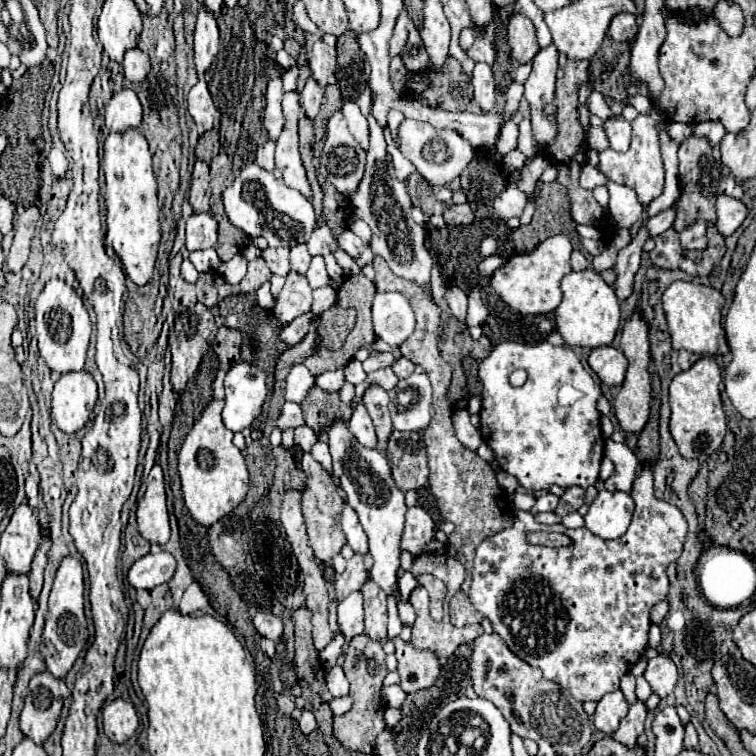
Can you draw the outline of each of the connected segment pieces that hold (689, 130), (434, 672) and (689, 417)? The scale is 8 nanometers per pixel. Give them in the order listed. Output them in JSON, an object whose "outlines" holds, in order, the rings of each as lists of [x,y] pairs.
{"outlines":[[[[667,122],[667,134],[669,138],[673,138],[675,144],[683,144],[693,134],[693,126],[681,122]]],[[[401,638],[393,640],[395,644],[395,656],[399,662],[399,676],[401,676],[401,688],[411,694],[423,688],[431,688],[439,676],[439,662],[433,652],[415,650],[409,642],[403,642]]],[[[699,358],[689,370],[673,376],[669,384],[669,404],[671,404],[671,420],[669,432],[681,452],[683,458],[705,458],[713,454],[727,430],[727,420],[719,394],[721,370],[713,358]]]]}

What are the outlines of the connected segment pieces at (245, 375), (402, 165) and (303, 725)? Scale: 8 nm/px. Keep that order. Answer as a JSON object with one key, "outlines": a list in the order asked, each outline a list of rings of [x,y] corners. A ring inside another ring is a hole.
{"outlines":[[[[235,364],[225,378],[223,422],[231,432],[241,432],[261,414],[267,386],[265,372],[253,364]]],[[[385,130],[385,140],[387,140],[387,144],[389,144],[389,154],[393,156],[393,164],[395,164],[397,178],[399,178],[399,180],[405,180],[405,178],[413,174],[413,172],[417,172],[415,166],[413,166],[407,158],[403,158],[403,154],[393,146],[393,140],[391,140],[389,130]]],[[[303,710],[303,716],[301,716],[297,722],[299,722],[299,728],[301,728],[303,734],[311,734],[311,732],[317,728],[315,716],[313,716],[313,712],[309,712],[309,710]]]]}

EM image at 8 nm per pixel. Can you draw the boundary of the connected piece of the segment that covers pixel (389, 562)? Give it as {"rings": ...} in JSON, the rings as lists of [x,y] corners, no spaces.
{"rings":[[[343,420],[331,422],[327,428],[329,434],[329,448],[333,456],[333,470],[335,476],[341,478],[341,486],[345,488],[349,496],[349,504],[359,516],[359,522],[369,538],[369,554],[373,556],[373,582],[377,582],[387,594],[397,596],[397,610],[403,626],[413,626],[415,622],[415,610],[409,600],[405,600],[399,592],[399,576],[397,570],[401,566],[399,556],[401,556],[401,534],[403,534],[403,524],[405,524],[405,494],[395,486],[391,478],[391,468],[387,458],[373,448],[361,446],[349,432],[347,424]]]}

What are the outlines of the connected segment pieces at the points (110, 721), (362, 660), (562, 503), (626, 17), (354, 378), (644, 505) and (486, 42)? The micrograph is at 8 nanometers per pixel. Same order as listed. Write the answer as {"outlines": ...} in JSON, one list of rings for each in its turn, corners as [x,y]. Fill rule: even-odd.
{"outlines":[[[[115,698],[111,704],[103,708],[103,730],[111,742],[127,742],[135,734],[137,726],[139,718],[131,702]]],[[[365,634],[353,636],[345,654],[343,662],[343,672],[351,684],[349,696],[353,700],[353,706],[347,714],[335,716],[333,718],[333,734],[341,742],[345,750],[355,750],[363,754],[373,754],[375,750],[375,738],[379,732],[385,730],[385,720],[383,720],[383,704],[381,704],[381,688],[383,688],[383,678],[387,676],[385,668],[385,652],[383,644],[367,638]]],[[[571,486],[560,497],[559,504],[554,512],[559,517],[564,517],[571,512],[575,512],[583,502],[585,502],[585,488]]],[[[617,14],[609,26],[609,36],[615,42],[631,42],[637,32],[639,32],[639,26],[633,14]]],[[[351,360],[347,364],[347,368],[345,368],[345,380],[351,382],[351,384],[361,384],[365,378],[367,378],[367,374],[361,368],[361,362],[359,360]]],[[[651,466],[641,468],[633,482],[631,498],[637,502],[637,514],[633,514],[629,530],[615,540],[601,540],[587,528],[569,530],[563,524],[553,524],[549,528],[535,522],[531,512],[517,512],[515,524],[511,528],[495,534],[493,538],[485,538],[477,546],[469,590],[473,608],[491,622],[493,632],[503,638],[513,654],[517,654],[529,666],[541,668],[547,680],[553,680],[563,690],[569,690],[569,694],[579,702],[599,702],[603,694],[617,690],[621,676],[625,676],[643,656],[647,648],[647,632],[651,626],[649,612],[655,604],[665,600],[669,590],[665,570],[683,552],[687,520],[677,506],[655,498]],[[539,530],[567,534],[571,544],[561,548],[529,544],[527,534]],[[483,560],[503,564],[481,564]]],[[[492,23],[487,28],[487,34],[475,39],[475,44],[467,50],[467,54],[475,60],[475,62],[487,62],[489,65],[493,65],[495,62],[495,49],[494,49],[494,37],[496,26]]]]}

